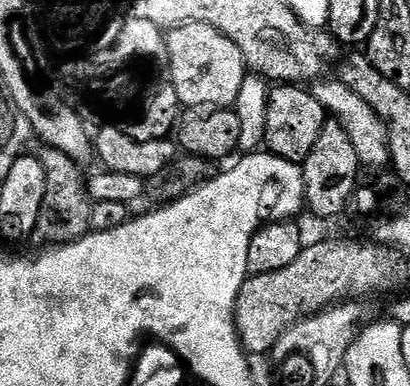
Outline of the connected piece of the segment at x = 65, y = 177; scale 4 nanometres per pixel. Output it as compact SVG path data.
M48 147L42 150L39 156L47 175L47 192L43 194L43 207L39 211L35 237L36 240L46 241L46 246L60 247L89 236L93 202L89 200L86 174L81 174L82 166L63 155L63 151Z

